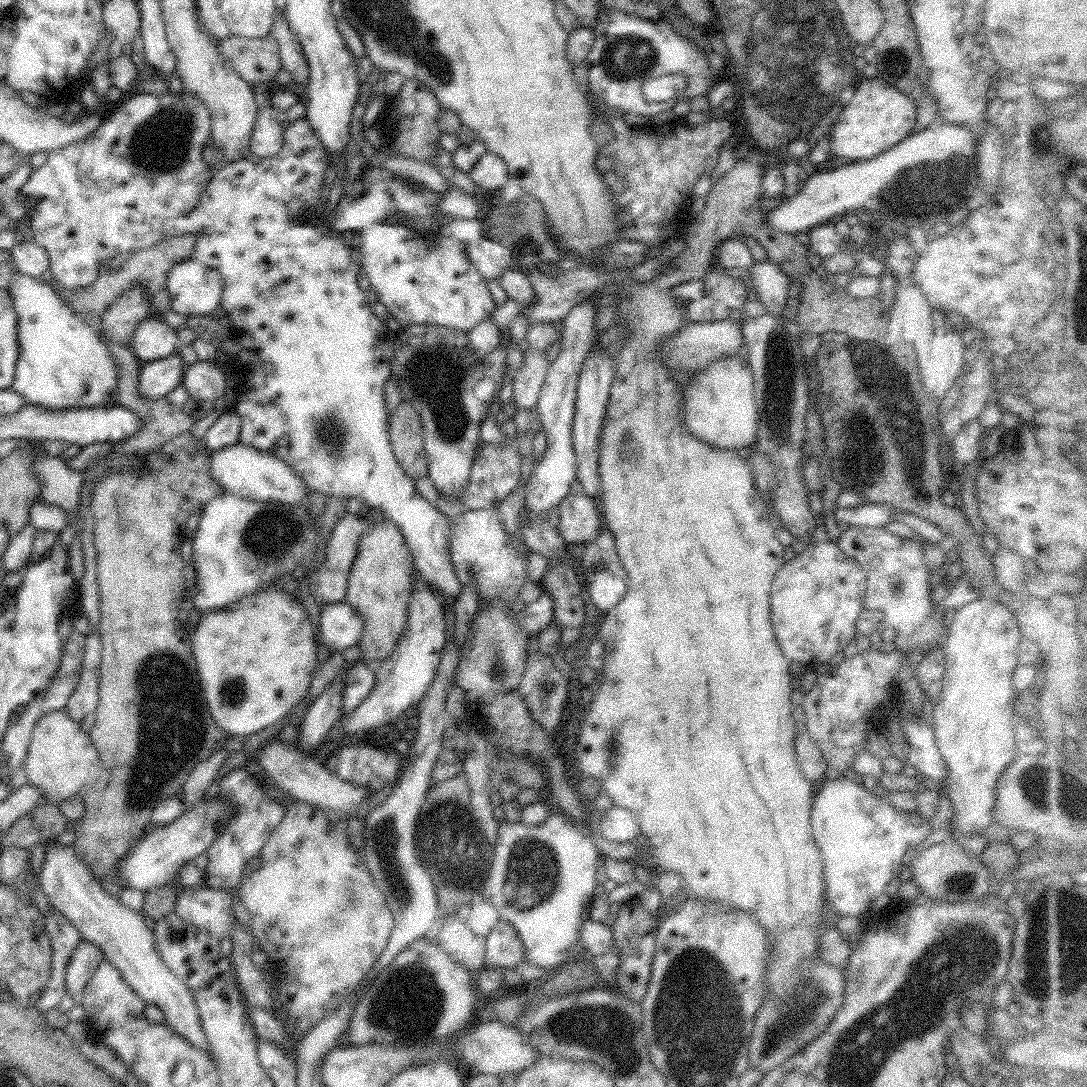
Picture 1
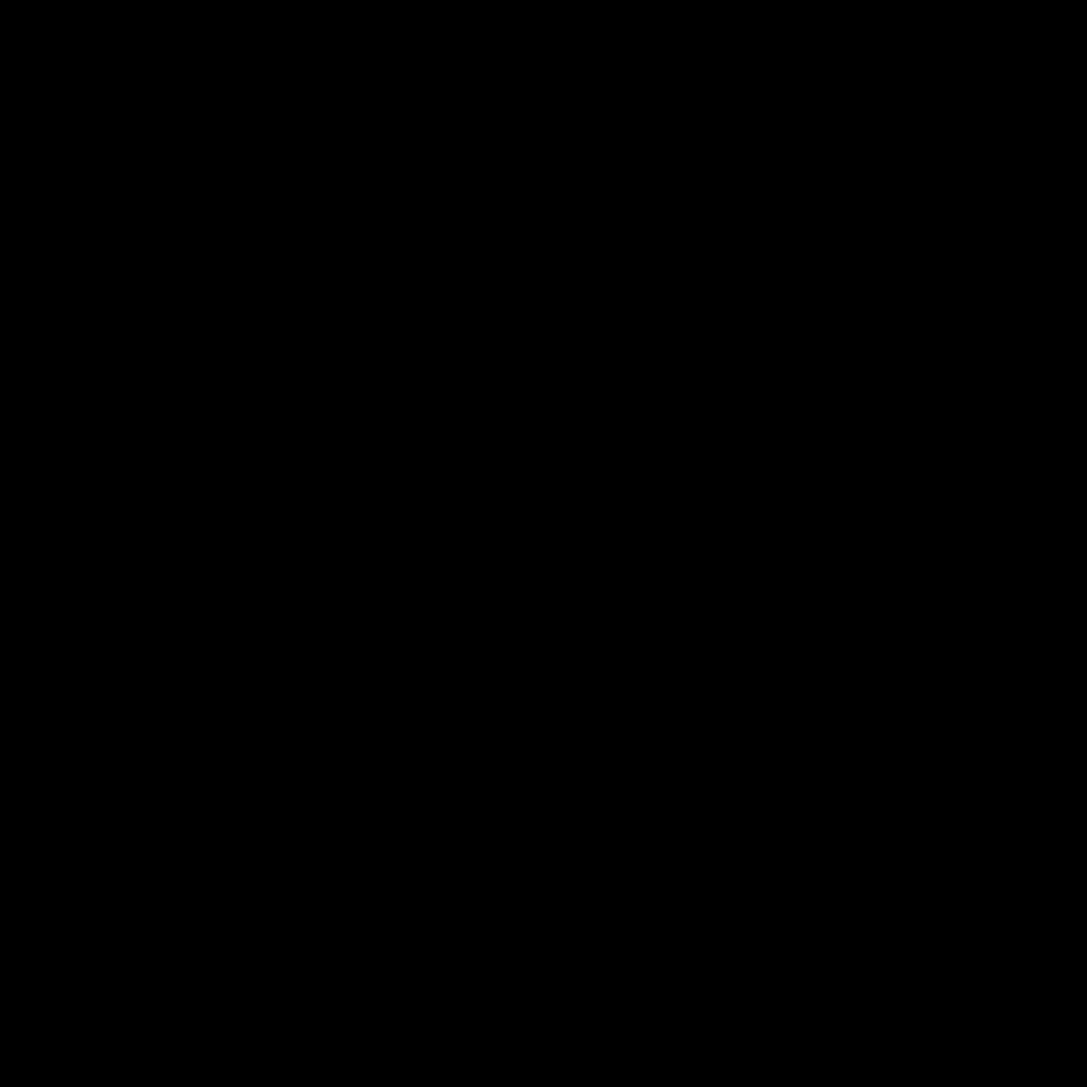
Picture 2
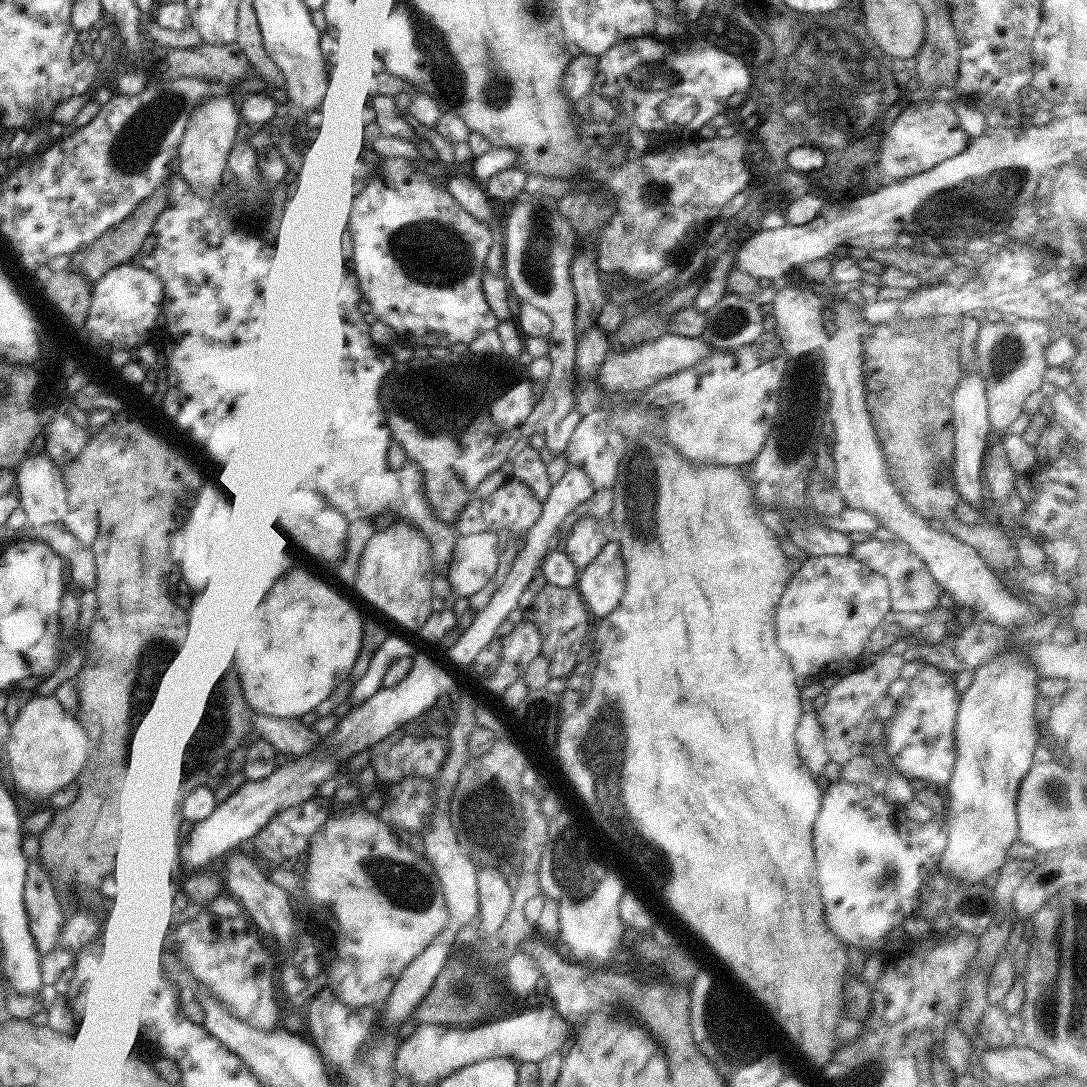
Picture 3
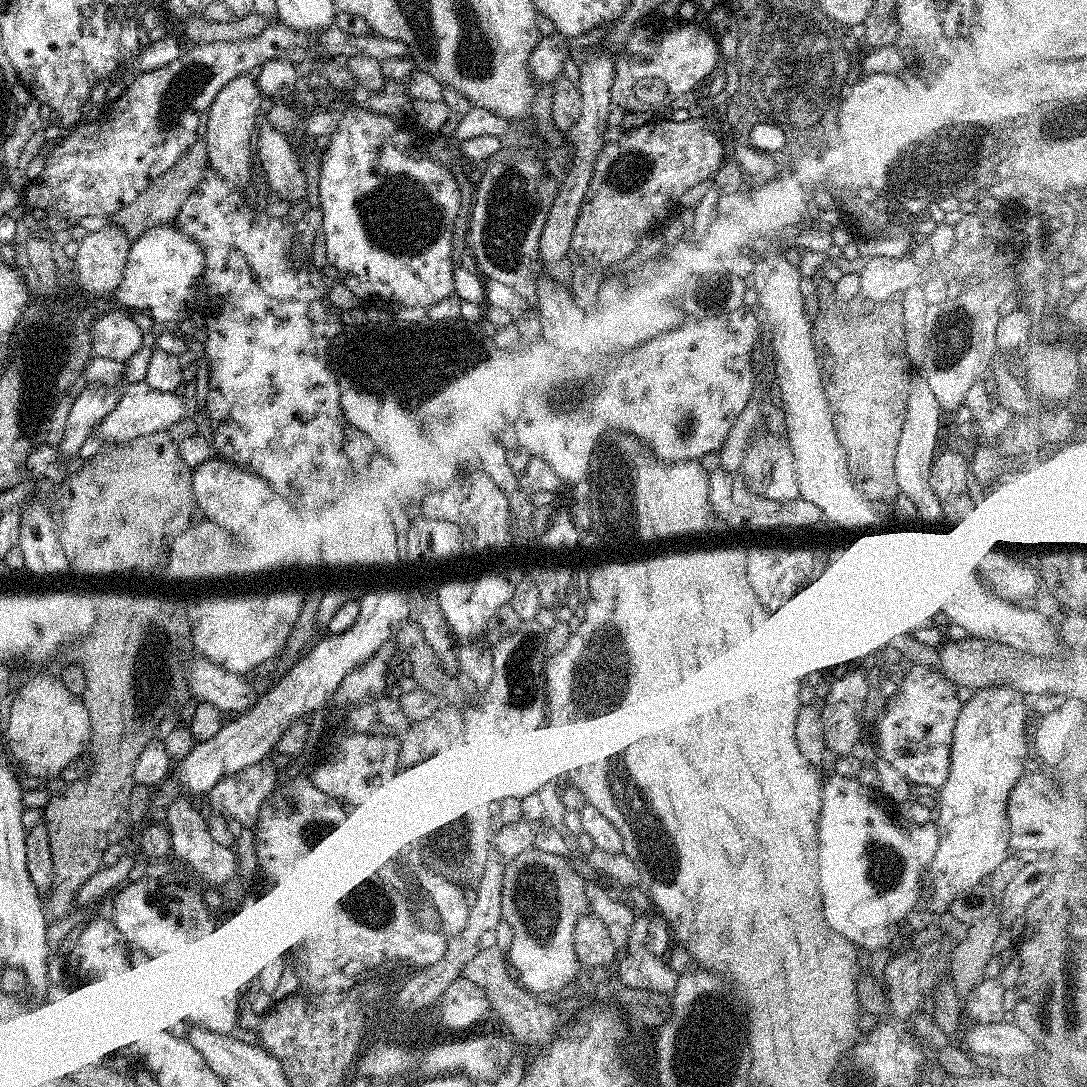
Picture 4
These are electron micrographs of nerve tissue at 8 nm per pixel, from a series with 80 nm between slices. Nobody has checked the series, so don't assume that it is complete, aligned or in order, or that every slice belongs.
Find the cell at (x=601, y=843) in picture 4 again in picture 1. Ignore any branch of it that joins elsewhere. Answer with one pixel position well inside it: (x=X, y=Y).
(x=619, y=824)

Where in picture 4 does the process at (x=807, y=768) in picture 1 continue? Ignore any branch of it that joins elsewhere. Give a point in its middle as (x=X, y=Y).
(x=811, y=738)

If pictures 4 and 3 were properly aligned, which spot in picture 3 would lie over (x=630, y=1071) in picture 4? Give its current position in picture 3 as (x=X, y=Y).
(x=666, y=1033)

